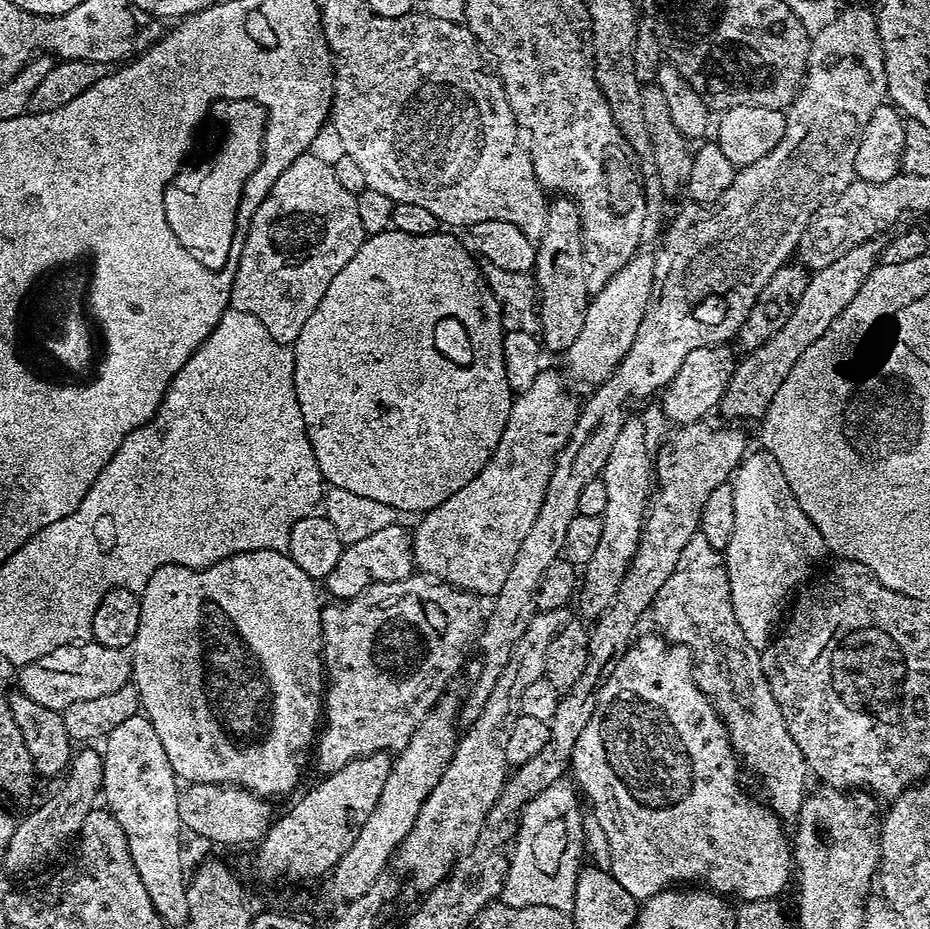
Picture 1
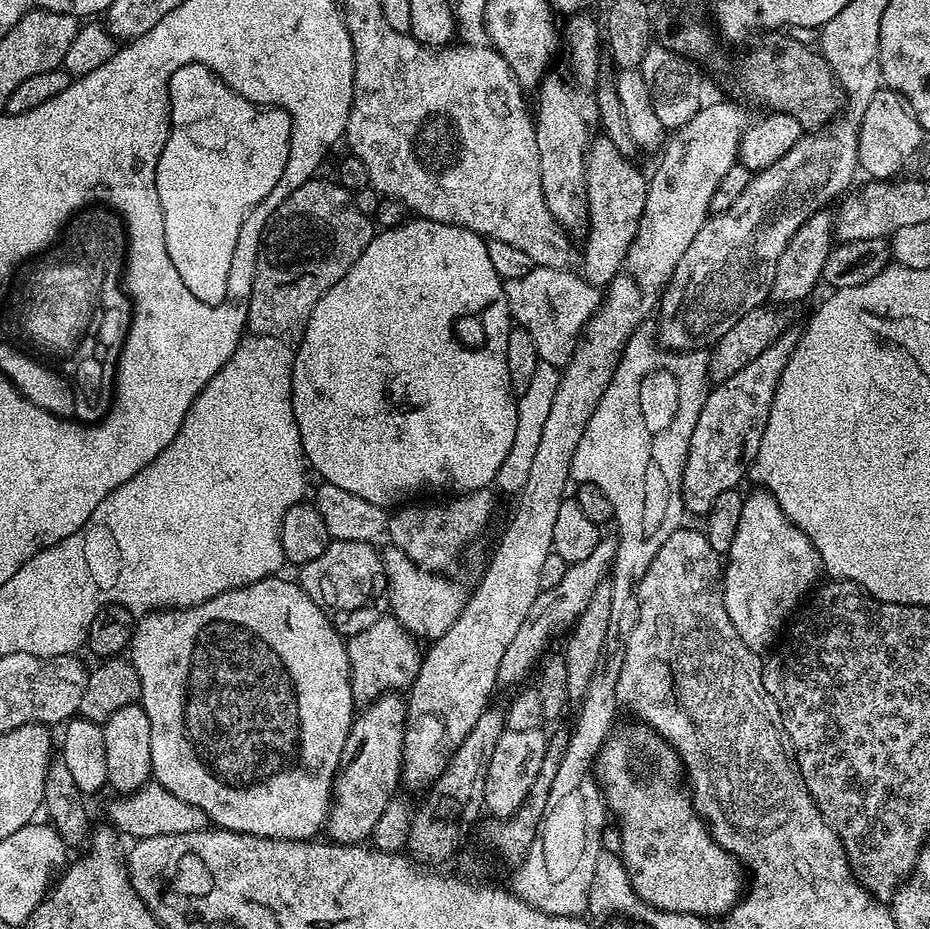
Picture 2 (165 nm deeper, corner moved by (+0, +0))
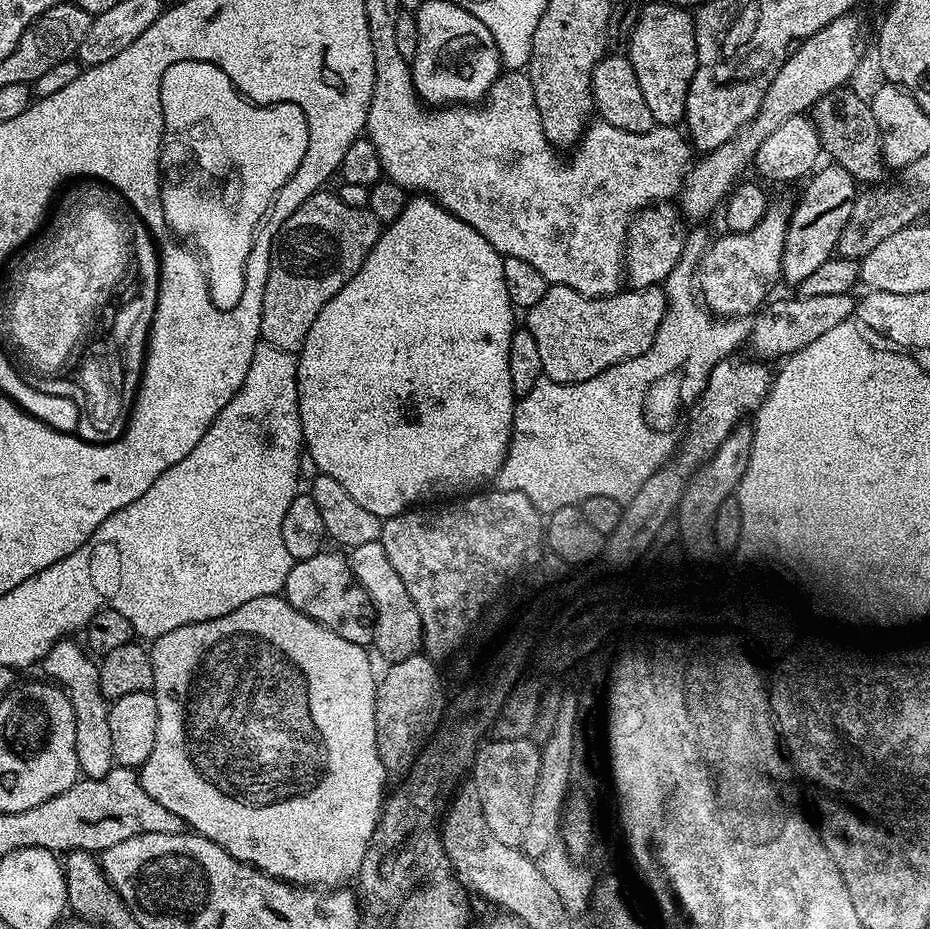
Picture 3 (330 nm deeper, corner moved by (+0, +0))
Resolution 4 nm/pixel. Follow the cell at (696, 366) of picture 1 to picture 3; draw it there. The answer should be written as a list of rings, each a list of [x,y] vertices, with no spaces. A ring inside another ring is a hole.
[[[851,293],[808,295],[793,294],[790,298],[771,299],[754,315],[748,328],[748,343],[757,355],[789,355],[797,349],[820,337],[830,326],[844,321],[855,308],[856,300]]]

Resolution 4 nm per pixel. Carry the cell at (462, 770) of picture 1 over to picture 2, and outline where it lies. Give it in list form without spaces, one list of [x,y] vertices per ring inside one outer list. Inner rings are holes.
[[[601,538],[598,546],[594,546],[593,552],[590,553],[590,558],[582,558],[582,562],[569,564],[566,574],[563,576],[562,582],[558,582],[558,586],[541,591],[530,614],[522,622],[522,626],[518,626],[518,634],[514,634],[510,646],[506,646],[506,654],[502,654],[502,663],[498,666],[498,681],[501,685],[523,685],[527,681],[524,679],[531,674],[532,667],[534,667],[534,672],[537,665],[545,659],[546,653],[549,651],[549,649],[547,650],[548,643],[559,632],[564,634],[571,629],[576,619],[582,614],[582,610],[586,610],[590,598],[594,598],[594,590],[598,590],[598,586],[605,583],[612,567],[612,560],[615,558],[615,550],[615,539]]]

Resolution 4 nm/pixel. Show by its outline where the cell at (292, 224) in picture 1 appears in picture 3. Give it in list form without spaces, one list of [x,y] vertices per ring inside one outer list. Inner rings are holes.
[[[328,190],[306,198],[274,236],[266,290],[262,294],[261,341],[283,352],[298,354],[322,306],[354,278],[381,231],[381,224],[367,208],[346,206],[339,195],[331,196]]]

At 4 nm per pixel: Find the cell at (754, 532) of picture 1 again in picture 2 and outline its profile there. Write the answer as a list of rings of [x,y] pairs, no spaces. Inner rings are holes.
[[[760,491],[744,496],[738,534],[734,534],[736,544],[730,546],[722,568],[726,614],[738,630],[738,638],[758,654],[777,643],[786,621],[801,603],[800,596],[807,597],[822,576],[820,555],[810,537],[786,515],[771,492]]]

